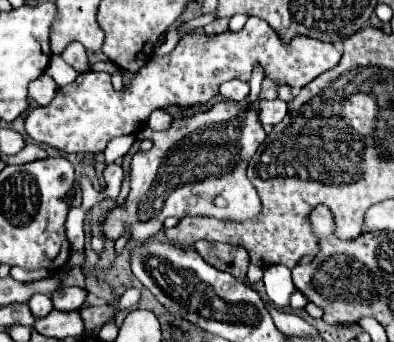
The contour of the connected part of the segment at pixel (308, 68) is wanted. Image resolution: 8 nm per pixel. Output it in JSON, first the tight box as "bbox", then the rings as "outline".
{"bbox":[25,17,341,153],"outline":[[[249,17],[245,27],[241,31],[237,31],[237,33],[223,31],[223,33],[209,35],[209,37],[207,35],[195,35],[195,33],[185,35],[169,55],[149,59],[123,85],[123,91],[113,89],[109,73],[97,73],[97,71],[81,73],[75,83],[65,85],[65,87],[59,89],[53,103],[49,103],[47,107],[37,107],[27,115],[25,131],[37,143],[55,147],[55,149],[65,151],[65,153],[97,153],[97,151],[103,151],[105,145],[113,137],[135,135],[139,129],[143,129],[147,125],[149,115],[155,109],[163,109],[163,107],[169,107],[169,105],[201,107],[201,105],[209,103],[219,93],[221,83],[231,81],[231,79],[249,81],[257,63],[263,67],[263,75],[267,79],[271,79],[275,85],[285,83],[285,85],[289,85],[293,89],[301,89],[307,83],[311,83],[315,77],[319,77],[321,73],[333,69],[339,63],[339,59],[341,59],[341,53],[331,43],[323,43],[323,41],[317,41],[317,39],[311,39],[311,37],[305,37],[305,35],[297,35],[289,43],[283,43],[283,39],[277,35],[277,31],[273,31],[269,27],[269,23],[265,23],[259,17]]]}

